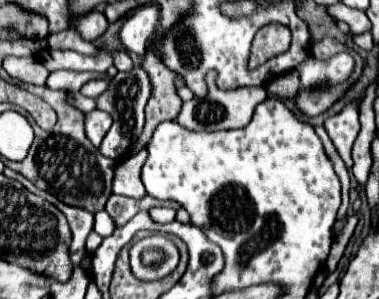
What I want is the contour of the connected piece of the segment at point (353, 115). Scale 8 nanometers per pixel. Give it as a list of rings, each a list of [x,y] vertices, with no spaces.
[[[359,101],[347,103],[341,109],[341,113],[337,113],[335,117],[329,117],[325,121],[325,129],[327,129],[335,149],[339,151],[341,159],[345,161],[347,169],[351,169],[353,167],[351,147],[359,135]]]

